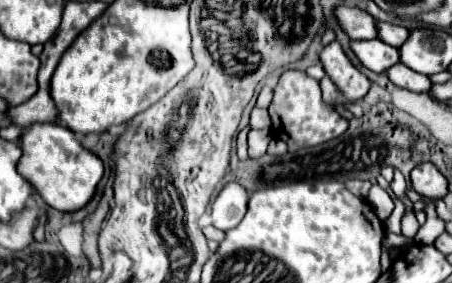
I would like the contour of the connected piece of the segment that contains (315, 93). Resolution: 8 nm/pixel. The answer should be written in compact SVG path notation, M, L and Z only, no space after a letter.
M285 71L273 91L273 101L269 105L269 115L273 121L273 137L287 143L289 151L301 147L313 147L329 139L339 137L347 129L347 119L343 119L331 105L321 99L319 81L307 77L303 71Z

